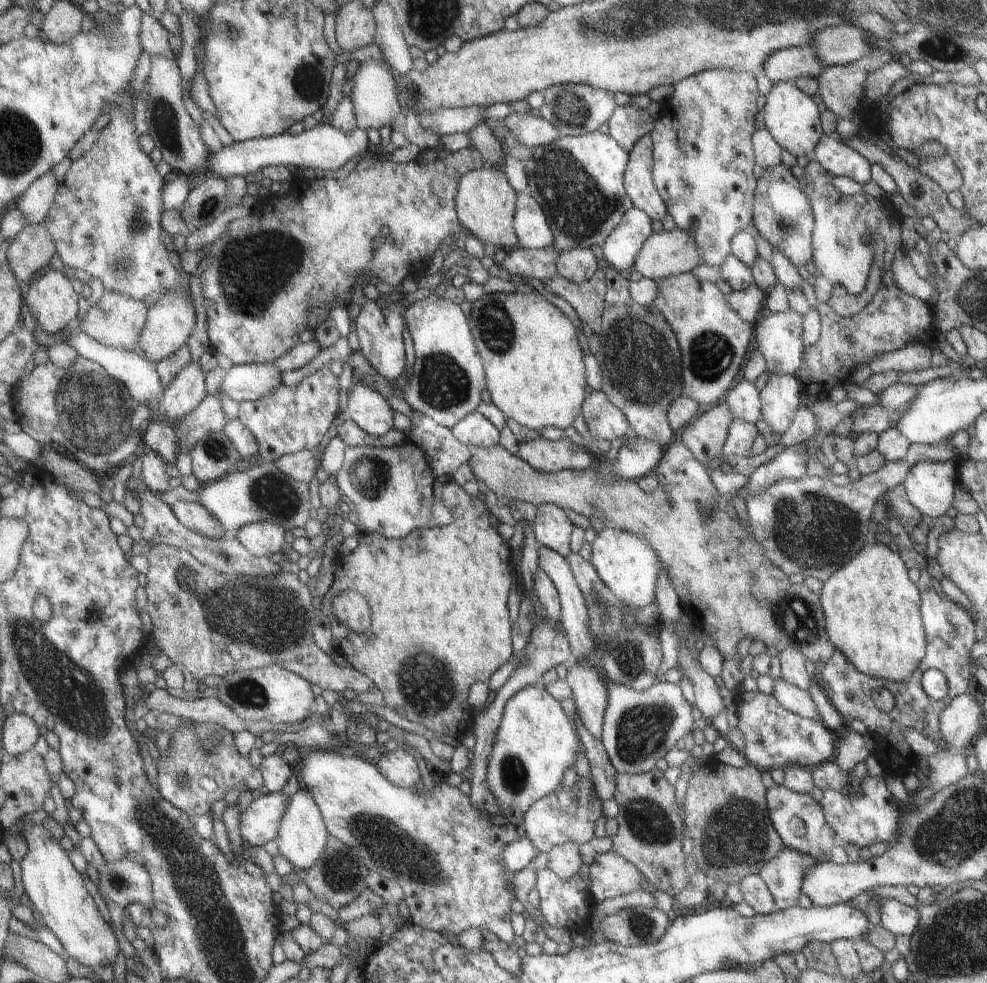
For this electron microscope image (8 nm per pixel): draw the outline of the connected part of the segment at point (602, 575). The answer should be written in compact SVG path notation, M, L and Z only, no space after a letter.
M604 527L597 531L598 536L591 543L592 556L587 560L594 566L598 578L604 582L604 586L612 592L624 604L628 606L646 606L654 602L656 594L656 580L658 572L662 568L662 562L658 554L650 548L650 544L640 538L638 534L632 534L628 530Z

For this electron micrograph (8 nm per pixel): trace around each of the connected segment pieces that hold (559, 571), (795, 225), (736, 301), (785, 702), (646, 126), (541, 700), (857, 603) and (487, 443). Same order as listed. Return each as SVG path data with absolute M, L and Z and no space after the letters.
M539 546L539 568L542 569L554 583L556 590L558 591L561 600L561 613L560 613L560 626L568 638L568 644L570 644L570 654L576 658L576 662L582 662L586 658L592 656L592 650L594 650L594 644L592 644L592 634L588 630L588 617L586 610L586 603L580 588L566 562L566 558L554 550Z
M784 163L772 168L765 168L757 179L754 190L752 226L753 236L760 236L782 254L796 268L806 266L812 260L811 234L815 225L813 212L805 192L800 188L800 181L792 175L791 168Z
M750 283L746 290L732 291L731 293L724 294L728 306L738 312L738 316L746 322L755 323L759 319L759 315L764 305L762 300L766 294L766 288L762 288L760 284Z
M778 678L778 680L774 679L774 690L771 695L778 700L780 706L784 706L790 712L810 718L810 720L821 720L818 707L808 689L796 687Z
M628 104L618 105L606 124L609 135L626 149L626 152L630 152L640 138L649 134L656 122L657 120L654 120L646 110Z
M540 684L518 690L504 707L494 748L488 758L486 784L500 802L500 815L516 827L524 822L526 811L536 800L552 794L560 786L564 773L575 768L577 755L584 750L576 728L565 713L560 701Z
M870 539L850 562L823 581L819 597L828 640L862 674L890 682L906 682L926 654L928 642L920 614L920 590L908 577L908 571L898 552Z
M472 412L458 426L453 428L454 434L464 444L490 448L500 442L500 429L491 421L486 420L480 412Z

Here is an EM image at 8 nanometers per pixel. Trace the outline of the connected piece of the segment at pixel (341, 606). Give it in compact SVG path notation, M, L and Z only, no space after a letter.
M344 592L334 602L334 612L346 626L350 626L354 632L364 634L372 628L372 614L370 614L370 600L368 596L360 592Z

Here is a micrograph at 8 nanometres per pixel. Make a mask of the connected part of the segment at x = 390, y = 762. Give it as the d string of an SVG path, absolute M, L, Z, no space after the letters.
M398 747L390 753L383 754L376 762L380 772L391 783L404 788L413 788L422 780L422 770L416 756L404 747Z

